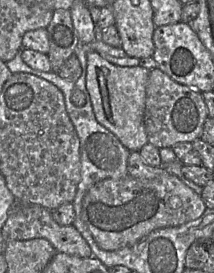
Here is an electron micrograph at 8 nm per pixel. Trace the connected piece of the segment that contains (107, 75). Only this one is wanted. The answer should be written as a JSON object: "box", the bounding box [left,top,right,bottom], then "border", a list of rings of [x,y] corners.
{"box":[86,52,150,152],"border":[[[97,52],[87,53],[86,89],[93,113],[99,124],[112,132],[130,152],[148,143],[144,126],[146,84],[150,70],[137,67],[121,67],[104,60]]]}

